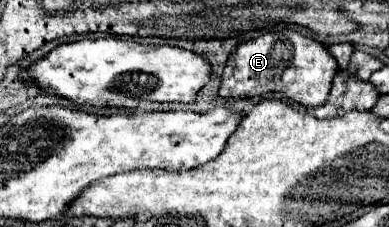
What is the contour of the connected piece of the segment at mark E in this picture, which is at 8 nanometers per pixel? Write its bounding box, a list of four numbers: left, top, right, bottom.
[219,31,339,107]

